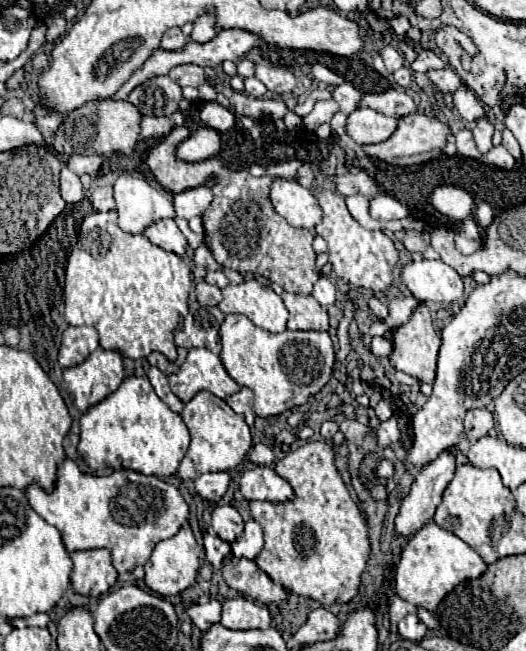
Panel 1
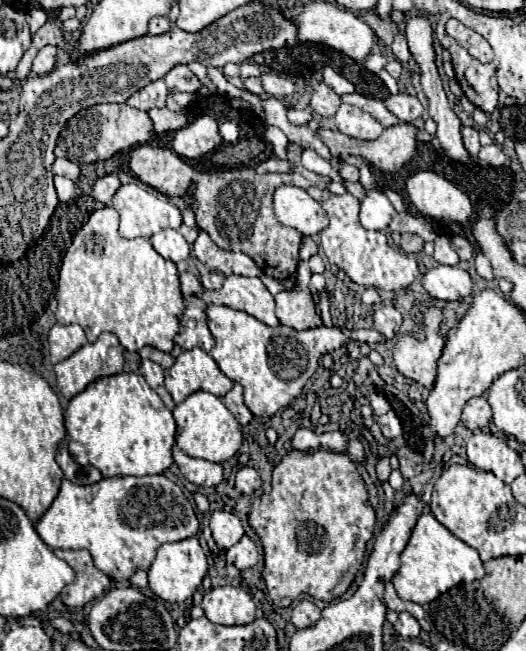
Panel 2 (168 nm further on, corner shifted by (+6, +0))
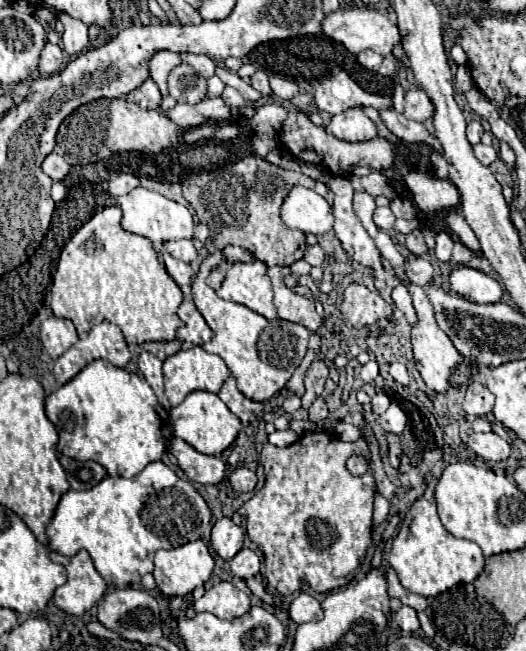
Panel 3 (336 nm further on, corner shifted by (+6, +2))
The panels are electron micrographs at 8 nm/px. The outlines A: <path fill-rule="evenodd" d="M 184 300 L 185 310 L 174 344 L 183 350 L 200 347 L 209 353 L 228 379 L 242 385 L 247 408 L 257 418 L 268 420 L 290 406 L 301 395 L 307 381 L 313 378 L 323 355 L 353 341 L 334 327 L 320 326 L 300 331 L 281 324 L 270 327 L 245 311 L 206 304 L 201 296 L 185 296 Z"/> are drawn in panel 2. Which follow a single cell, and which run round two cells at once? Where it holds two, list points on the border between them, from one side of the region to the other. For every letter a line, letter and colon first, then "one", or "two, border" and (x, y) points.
A: two, border (207, 304), (205, 309), (207, 327), (214, 340), (214, 344), (209, 352)

